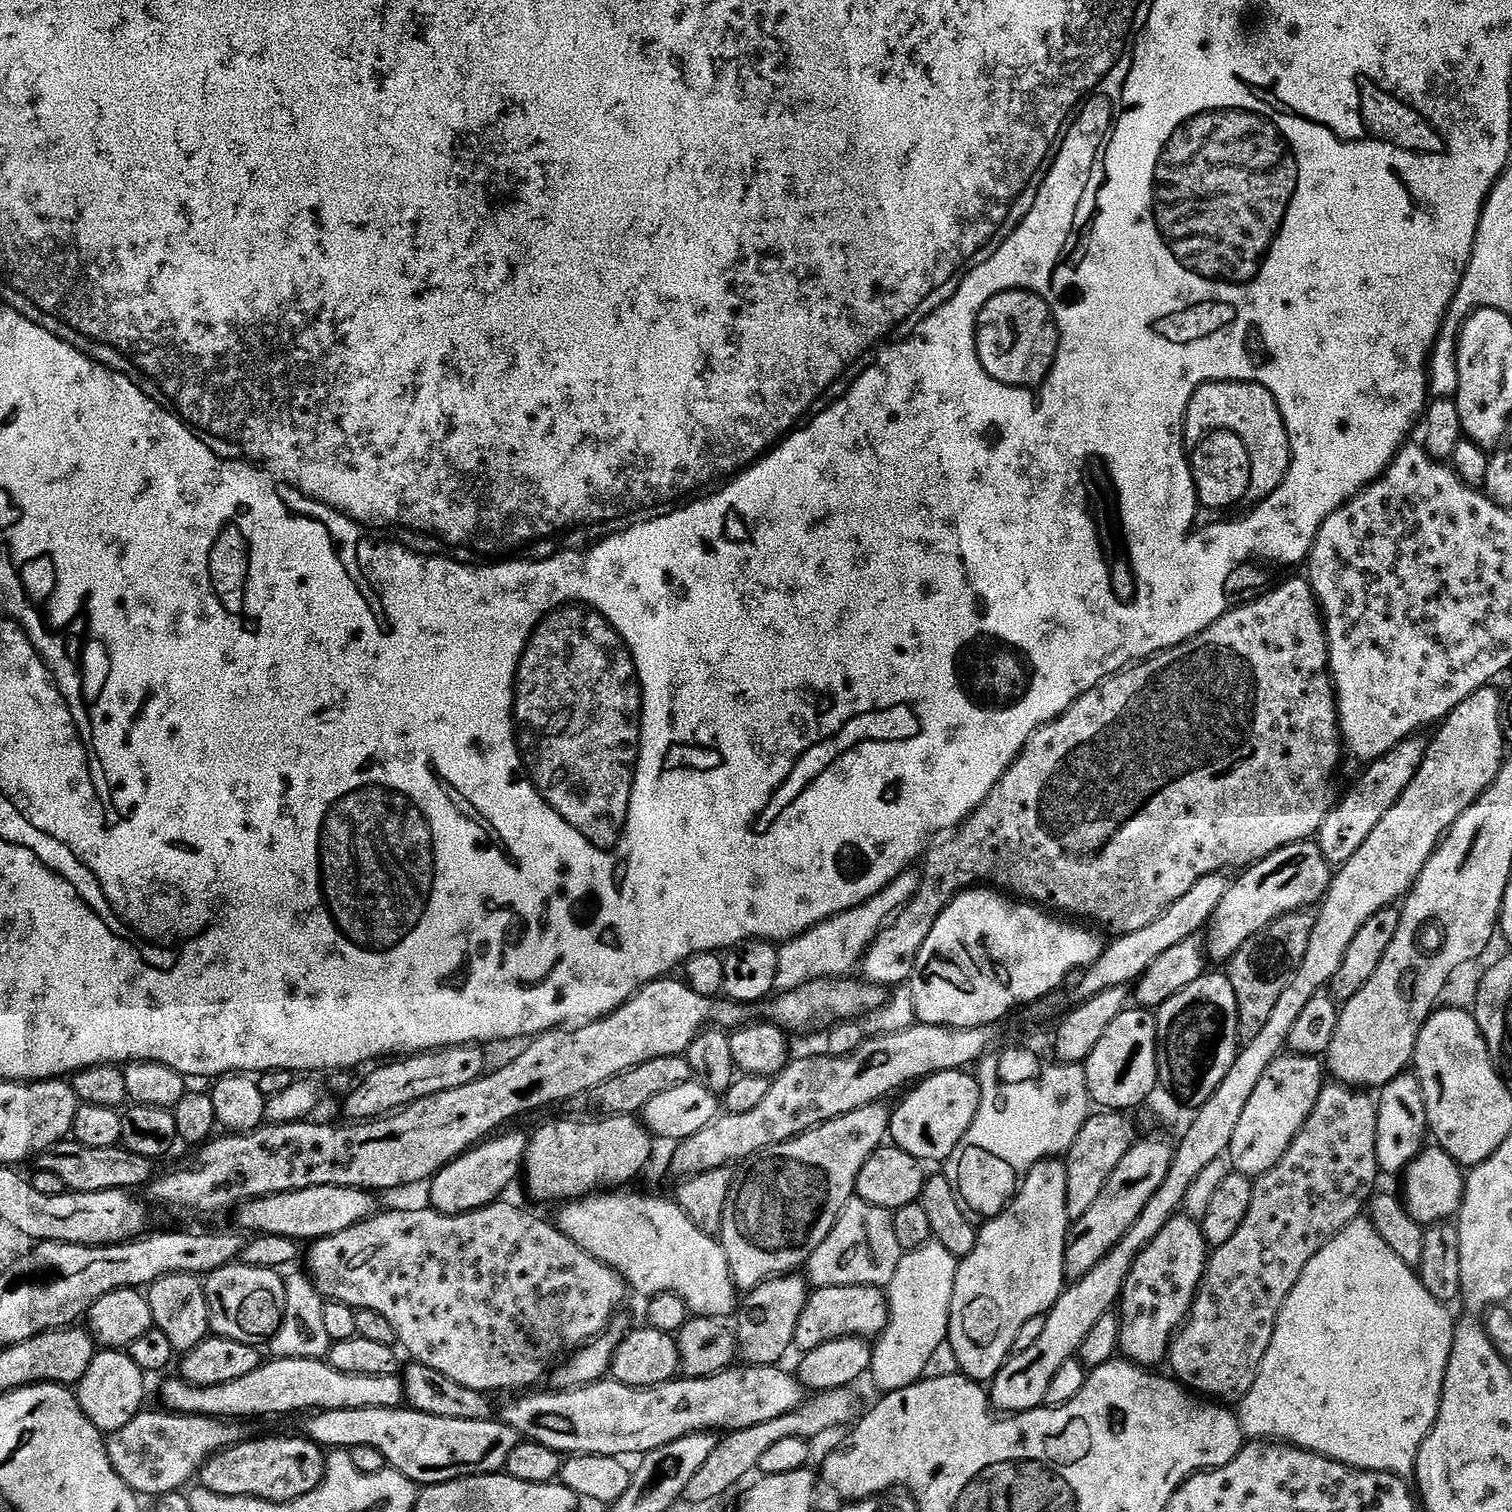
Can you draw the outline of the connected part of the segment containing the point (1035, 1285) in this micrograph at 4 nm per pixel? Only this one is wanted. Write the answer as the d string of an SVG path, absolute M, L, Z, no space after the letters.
M1049 1158L1040 1160L1027 1176L1020 1181L1020 1190L1016 1193L1016 1197L1009 1202L1002 1214L991 1217L987 1221L988 1224L979 1229L974 1250L969 1256L965 1256L959 1261L957 1266L956 1277L954 1278L953 1302L949 1310L949 1326L947 1343L951 1346L952 1352L956 1355L956 1364L963 1375L969 1376L977 1382L990 1382L998 1374L998 1370L1002 1370L1002 1366L1008 1361L1009 1356L1013 1355L1015 1339L1018 1337L1018 1332L1022 1329L1030 1318L1035 1318L1038 1315L1045 1315L1051 1312L1052 1307L1058 1302L1058 1298L1064 1293L1066 1287L1066 1277L1064 1275L1064 1252L1068 1249L1070 1236L1070 1221L1068 1219L1068 1165L1063 1159Z

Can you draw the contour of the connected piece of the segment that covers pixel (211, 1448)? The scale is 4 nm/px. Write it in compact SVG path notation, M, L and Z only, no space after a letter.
M140 1411L122 1430L107 1437L108 1457L116 1473L141 1497L157 1498L183 1489L188 1479L199 1473L213 1453L242 1439L239 1423L215 1416L193 1416L187 1412Z

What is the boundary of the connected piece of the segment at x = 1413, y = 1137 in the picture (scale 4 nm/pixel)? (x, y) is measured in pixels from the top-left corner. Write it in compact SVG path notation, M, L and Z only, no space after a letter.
M1401 1074L1379 1089L1378 1134L1376 1135L1376 1157L1381 1173L1403 1173L1418 1153L1423 1152L1429 1139L1430 1129L1426 1118L1426 1102L1422 1094L1420 1079L1414 1074Z

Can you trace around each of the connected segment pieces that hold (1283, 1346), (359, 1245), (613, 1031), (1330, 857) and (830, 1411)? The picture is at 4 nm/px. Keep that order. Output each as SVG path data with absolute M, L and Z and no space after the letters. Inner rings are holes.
M1357 1218L1340 1231L1340 1235L1326 1242L1310 1262L1306 1262L1306 1270L1298 1278L1294 1290L1286 1298L1282 1310L1276 1319L1274 1334L1270 1338L1270 1346L1256 1371L1254 1382L1250 1386L1247 1398L1238 1404L1238 1419L1245 1437L1253 1441L1271 1440L1285 1444L1295 1444L1308 1452L1317 1452L1320 1456L1329 1456L1351 1468L1364 1468L1368 1472L1392 1472L1395 1476L1411 1477L1416 1471L1416 1459L1422 1442L1436 1425L1440 1399L1446 1378L1448 1351L1452 1348L1452 1339L1456 1333L1457 1321L1448 1313L1449 1305L1434 1298L1423 1285L1414 1268L1408 1265L1379 1236L1378 1230L1368 1218ZM1260 1396L1260 1412L1252 1412L1251 1400Z
M503 1202L487 1204L485 1208L475 1208L473 1212L459 1212L453 1216L448 1212L437 1212L431 1206L408 1208L405 1212L380 1210L367 1220L358 1222L338 1234L321 1236L309 1248L312 1249L308 1252L306 1271L321 1296L337 1304L347 1304L353 1310L369 1308L370 1311L377 1312L396 1331L401 1344L399 1347L404 1347L415 1363L430 1366L438 1370L438 1374L446 1374L446 1378L454 1378L454 1382L459 1382L470 1390L489 1394L500 1392L503 1388L528 1390L539 1385L536 1383L544 1375L545 1379L565 1357L577 1348L584 1347L588 1341L596 1339L607 1329L613 1316L623 1309L620 1307L624 1304L624 1290L626 1292L626 1281L619 1272L610 1265L603 1264L598 1258L586 1254L586 1250L582 1250L582 1246L578 1246L565 1232L561 1232L555 1223L547 1224L542 1217L531 1216L526 1209Z
M661 978L652 980L645 988L641 988L632 997L626 1001L621 1008L616 1008L608 1016L601 1016L599 1020L588 1020L581 1023L579 1026L561 1026L554 1028L550 1032L541 1032L539 1036L531 1041L529 1048L524 1048L509 1064L501 1066L497 1072L489 1071L487 1074L480 1076L474 1082L470 1082L466 1086L458 1086L458 1090L446 1090L438 1092L433 1096L424 1096L420 1100L414 1101L412 1104L407 1104L405 1108L399 1108L397 1112L389 1112L387 1115L378 1116L372 1120L357 1120L355 1122L343 1122L344 1124L312 1124L307 1119L296 1120L292 1123L277 1124L265 1123L263 1126L254 1129L252 1132L233 1132L231 1134L221 1134L222 1136L209 1139L207 1142L199 1145L200 1153L196 1156L196 1161L189 1168L176 1168L173 1172L164 1172L155 1177L151 1181L150 1189L152 1188L152 1196L160 1204L169 1204L172 1208L189 1208L192 1212L220 1212L223 1208L228 1208L239 1205L246 1200L255 1200L257 1196L269 1196L278 1192L293 1192L294 1190L302 1190L310 1186L322 1186L323 1184L333 1184L334 1186L342 1186L343 1188L363 1188L365 1190L377 1190L376 1188L404 1188L407 1184L420 1184L431 1181L432 1177L445 1168L451 1160L467 1152L468 1149L477 1147L481 1142L489 1139L497 1130L503 1129L507 1120L512 1120L515 1116L524 1116L527 1112L536 1112L539 1108L544 1108L547 1104L558 1104L562 1100L572 1100L579 1092L584 1094L591 1093L592 1089L598 1087L605 1080L612 1079L616 1075L630 1071L634 1067L638 1067L642 1063L650 1062L656 1058L666 1058L667 1056L684 1056L688 1048L694 1043L695 1038L699 1033L708 1028L715 1026L725 1030L737 1030L747 1025L749 1022L755 1021L756 1016L760 1012L761 1005L759 1003L740 1003L729 998L713 998L711 996L703 996L696 992L691 985L683 979L672 980L673 978Z
M1413 736L1402 740L1394 749L1369 763L1360 778L1345 794L1342 802L1337 801L1329 809L1327 818L1323 820L1316 835L1316 843L1329 865L1345 864L1358 852L1358 847L1366 842L1366 838L1375 826L1378 826L1386 811L1390 810L1394 802L1405 792L1406 786L1416 777L1428 745L1426 740L1420 738L1422 737Z
M851 1387L832 1388L812 1397L805 1399L804 1403L793 1412L782 1414L780 1418L727 1433L725 1435L727 1437L724 1436L719 1441L718 1446L708 1456L703 1466L698 1468L698 1472L686 1486L683 1497L694 1503L718 1500L718 1497L728 1491L740 1478L759 1465L762 1454L770 1446L789 1438L811 1438L830 1427L847 1425L847 1420L852 1416L852 1407L858 1404ZM812 1397L814 1397L813 1400Z

